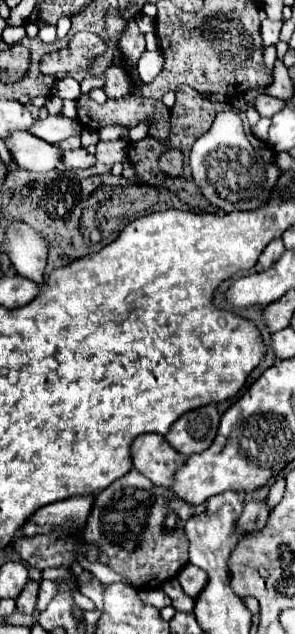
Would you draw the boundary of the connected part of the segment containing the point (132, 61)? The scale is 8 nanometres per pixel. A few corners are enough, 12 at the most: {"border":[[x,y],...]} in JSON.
{"border":[[135,19],[121,37],[127,75],[139,81],[137,59],[145,51],[145,39]]}

